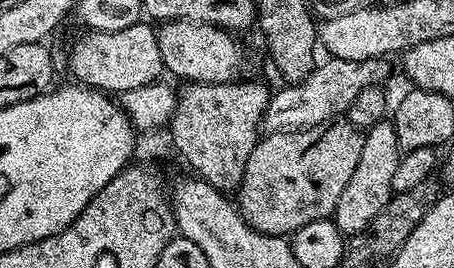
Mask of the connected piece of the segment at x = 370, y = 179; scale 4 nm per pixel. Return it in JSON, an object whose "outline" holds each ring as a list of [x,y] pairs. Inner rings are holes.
{"outline":[[[382,121],[364,132],[363,153],[359,153],[359,165],[355,165],[355,173],[351,173],[351,181],[347,181],[347,189],[339,197],[336,209],[331,216],[341,234],[352,237],[367,229],[371,217],[387,205],[387,201],[395,194],[391,180],[395,177],[395,168],[402,157],[401,146],[397,143],[397,134],[392,122]]]}

